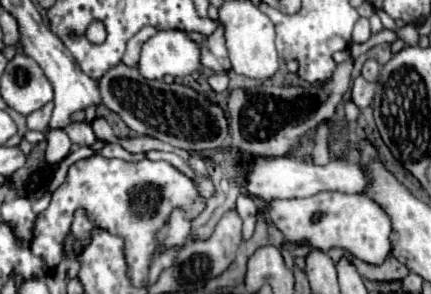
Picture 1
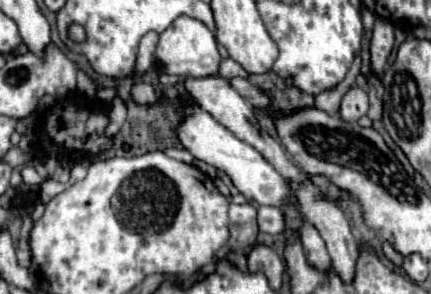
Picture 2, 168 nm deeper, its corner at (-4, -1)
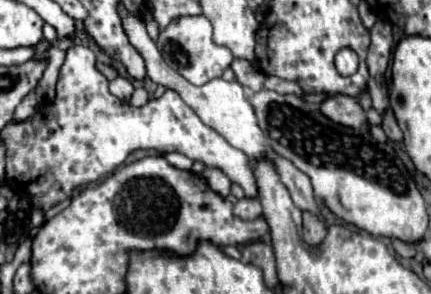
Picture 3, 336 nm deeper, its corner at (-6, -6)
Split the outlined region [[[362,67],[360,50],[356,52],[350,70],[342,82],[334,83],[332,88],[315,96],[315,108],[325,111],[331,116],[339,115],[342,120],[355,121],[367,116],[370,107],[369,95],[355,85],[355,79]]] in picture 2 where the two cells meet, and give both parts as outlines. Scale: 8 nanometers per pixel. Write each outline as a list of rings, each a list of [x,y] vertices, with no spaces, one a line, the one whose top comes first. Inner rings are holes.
[[[359,50],[356,52],[350,70],[343,81],[334,83],[332,88],[326,89],[326,91],[322,91],[315,96],[315,108],[321,109],[331,116],[339,115],[339,106],[342,104],[344,94],[355,84],[355,79],[361,71],[360,67],[362,67],[362,55]]]
[[[353,85],[342,99],[339,106],[339,116],[342,120],[355,121],[363,116],[367,116],[370,107],[369,95],[358,85]]]

